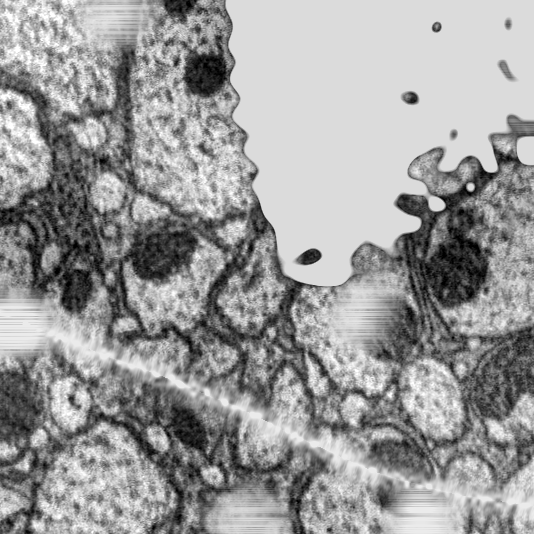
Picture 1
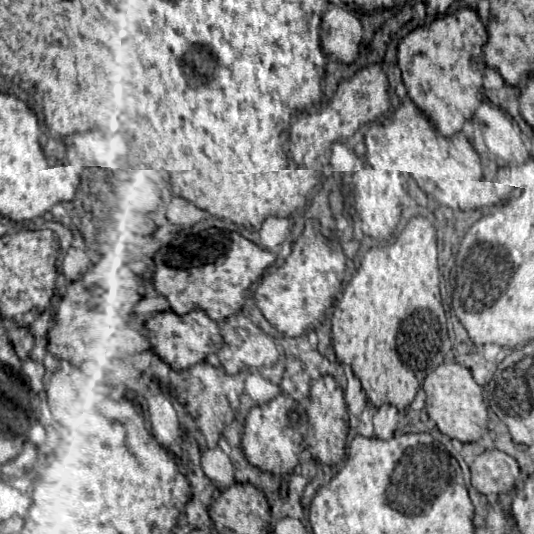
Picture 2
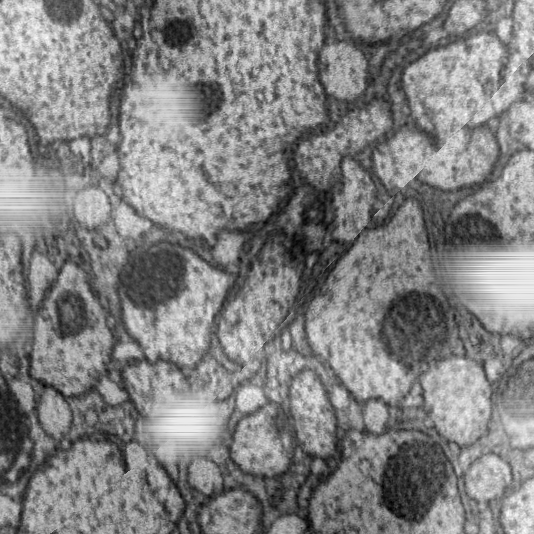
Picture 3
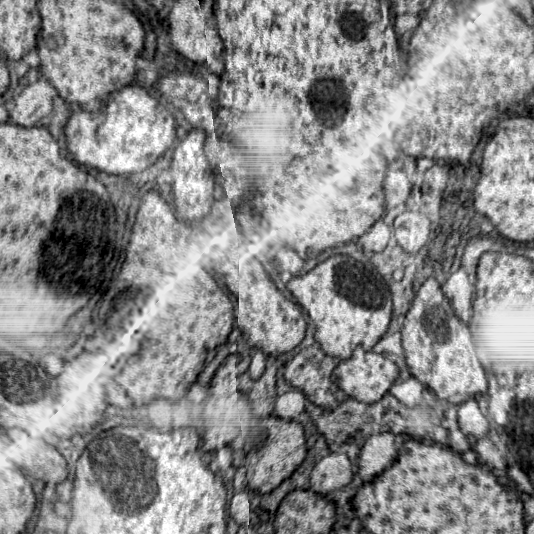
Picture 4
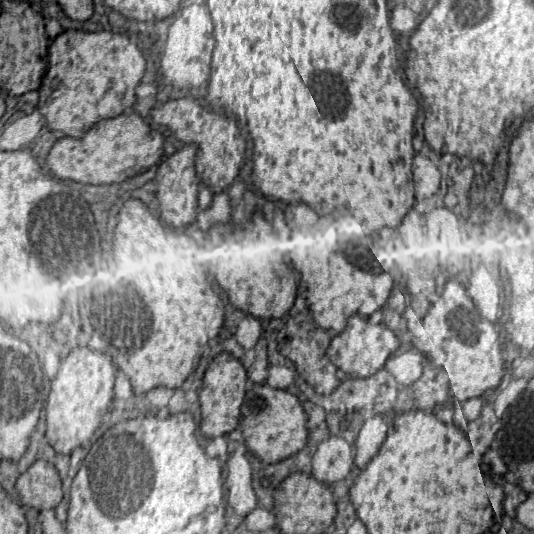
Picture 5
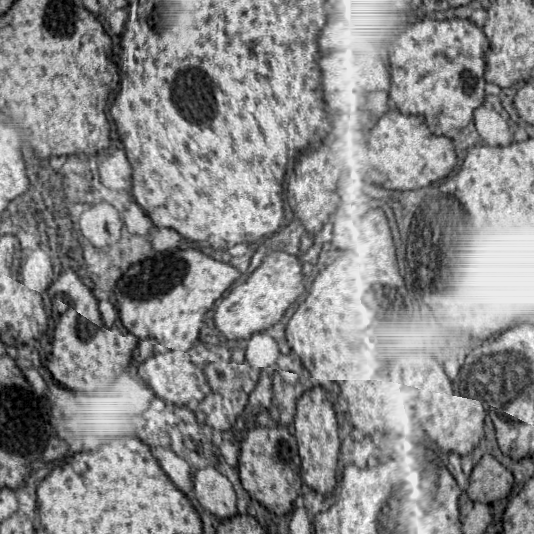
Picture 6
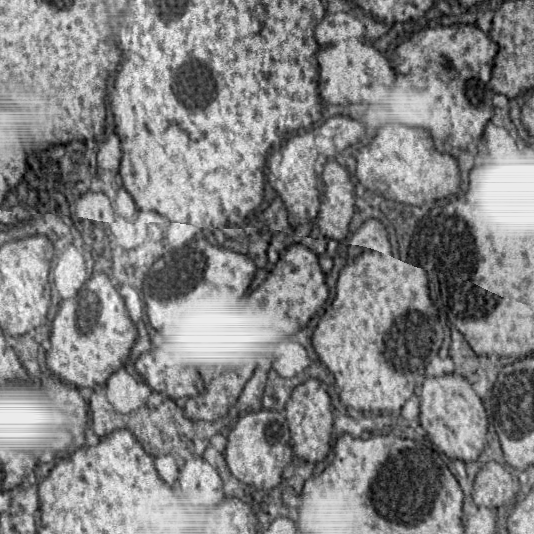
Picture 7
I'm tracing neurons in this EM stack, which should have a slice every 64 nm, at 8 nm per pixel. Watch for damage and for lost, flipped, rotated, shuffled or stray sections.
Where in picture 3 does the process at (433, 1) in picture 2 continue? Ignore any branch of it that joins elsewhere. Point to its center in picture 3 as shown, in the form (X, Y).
(467, 11)

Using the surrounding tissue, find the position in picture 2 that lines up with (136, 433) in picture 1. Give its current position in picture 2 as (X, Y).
(139, 407)

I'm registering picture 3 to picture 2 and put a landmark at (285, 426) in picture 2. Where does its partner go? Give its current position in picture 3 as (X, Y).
(274, 427)

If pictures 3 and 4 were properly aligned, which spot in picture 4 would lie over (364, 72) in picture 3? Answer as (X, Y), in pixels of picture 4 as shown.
(178, 22)

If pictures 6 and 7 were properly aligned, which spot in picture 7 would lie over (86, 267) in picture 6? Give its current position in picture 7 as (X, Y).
(116, 264)

